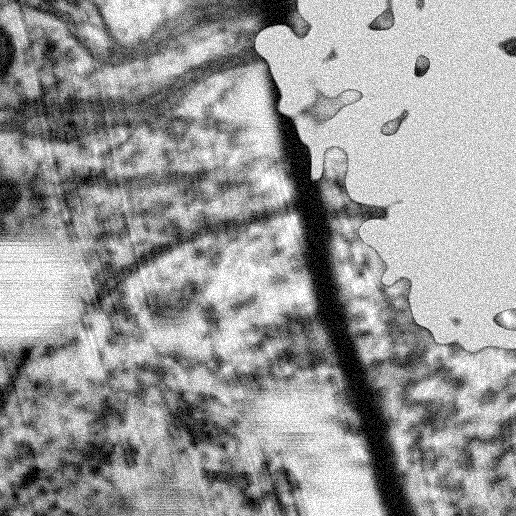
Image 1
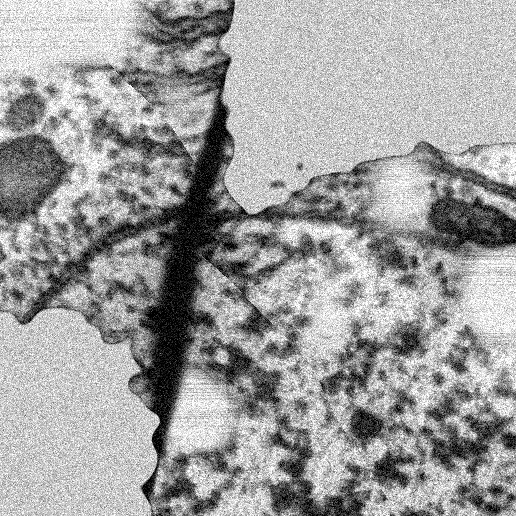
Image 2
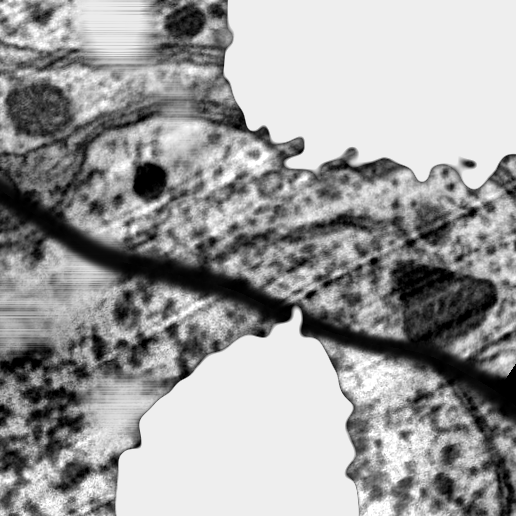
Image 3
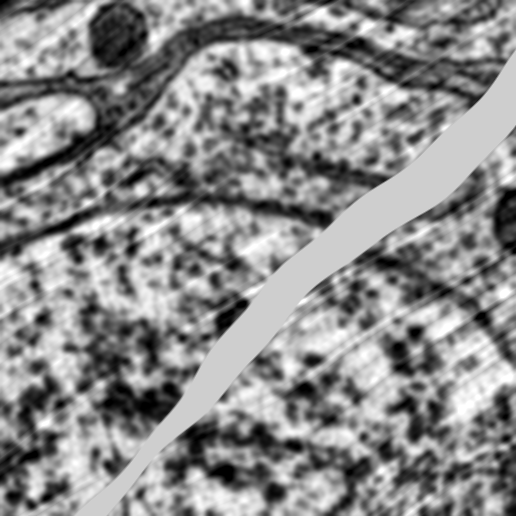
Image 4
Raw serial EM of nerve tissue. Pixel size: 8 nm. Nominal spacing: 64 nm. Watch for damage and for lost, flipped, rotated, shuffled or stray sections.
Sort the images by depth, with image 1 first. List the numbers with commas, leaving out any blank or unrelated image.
1, 3, 2, 4

